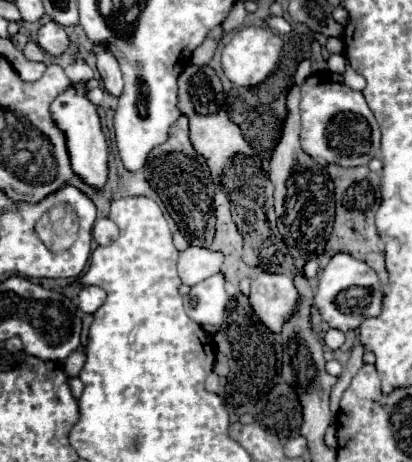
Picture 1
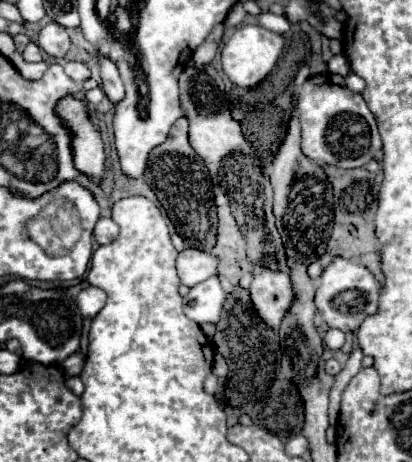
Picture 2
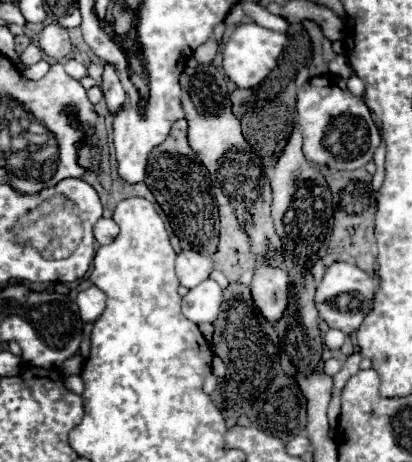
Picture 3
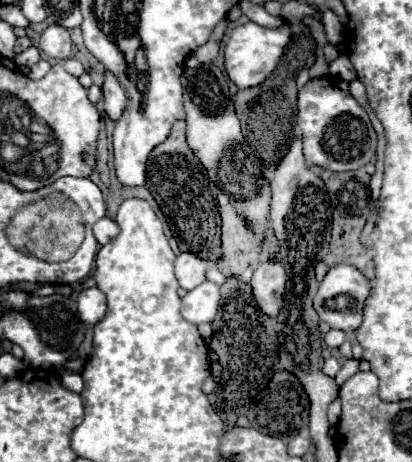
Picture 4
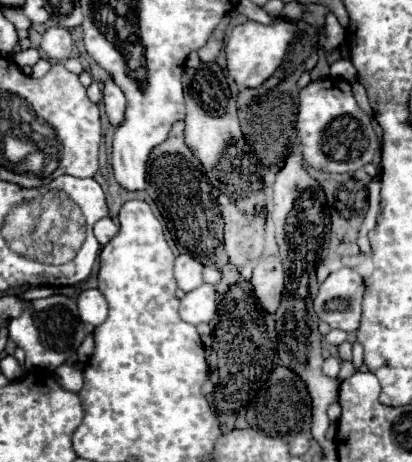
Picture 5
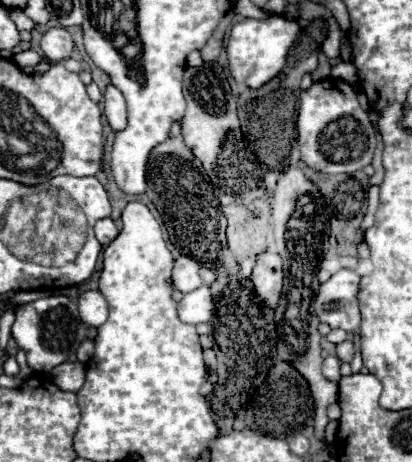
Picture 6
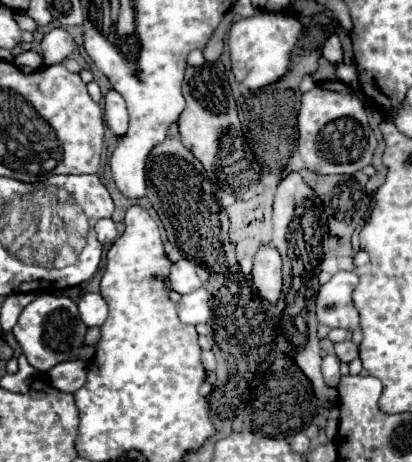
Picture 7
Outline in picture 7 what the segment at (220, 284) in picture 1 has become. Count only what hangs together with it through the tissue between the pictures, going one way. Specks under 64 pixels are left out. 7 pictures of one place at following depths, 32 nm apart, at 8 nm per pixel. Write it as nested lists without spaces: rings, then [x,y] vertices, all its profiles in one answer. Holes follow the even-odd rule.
[[[198,288],[190,294],[184,294],[178,302],[178,318],[184,324],[200,324],[208,322],[212,318],[212,306],[210,306],[212,294],[206,288]]]

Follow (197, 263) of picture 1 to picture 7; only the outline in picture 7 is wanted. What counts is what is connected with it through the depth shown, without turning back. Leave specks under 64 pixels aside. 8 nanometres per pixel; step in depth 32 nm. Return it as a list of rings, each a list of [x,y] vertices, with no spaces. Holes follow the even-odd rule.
[[[180,258],[178,262],[172,264],[170,270],[170,288],[180,292],[180,294],[188,294],[194,292],[196,288],[202,286],[202,280],[196,274],[196,264],[188,258]]]

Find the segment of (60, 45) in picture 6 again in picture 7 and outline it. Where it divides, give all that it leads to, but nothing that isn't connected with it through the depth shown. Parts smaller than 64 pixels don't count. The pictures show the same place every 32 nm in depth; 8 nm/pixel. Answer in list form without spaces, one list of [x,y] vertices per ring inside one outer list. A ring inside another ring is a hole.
[[[52,28],[48,34],[42,38],[42,54],[44,54],[44,64],[60,64],[66,58],[70,58],[74,50],[74,40],[64,28]]]

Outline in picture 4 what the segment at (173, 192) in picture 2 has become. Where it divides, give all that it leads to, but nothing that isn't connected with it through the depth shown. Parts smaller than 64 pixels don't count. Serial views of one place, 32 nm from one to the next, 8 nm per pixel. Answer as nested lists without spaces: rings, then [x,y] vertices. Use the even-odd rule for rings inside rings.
[[[178,120],[172,126],[170,136],[158,144],[148,158],[146,168],[146,188],[152,192],[160,210],[168,218],[172,234],[182,240],[190,252],[198,256],[218,256],[220,254],[220,214],[218,204],[210,188],[208,172],[194,156],[186,144],[186,122]]]

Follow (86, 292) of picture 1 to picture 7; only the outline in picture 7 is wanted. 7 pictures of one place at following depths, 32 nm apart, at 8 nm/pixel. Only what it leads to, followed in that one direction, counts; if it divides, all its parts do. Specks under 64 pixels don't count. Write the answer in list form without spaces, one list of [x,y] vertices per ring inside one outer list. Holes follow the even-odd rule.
[[[98,292],[82,294],[78,300],[78,310],[86,326],[102,326],[108,318],[108,304]]]

